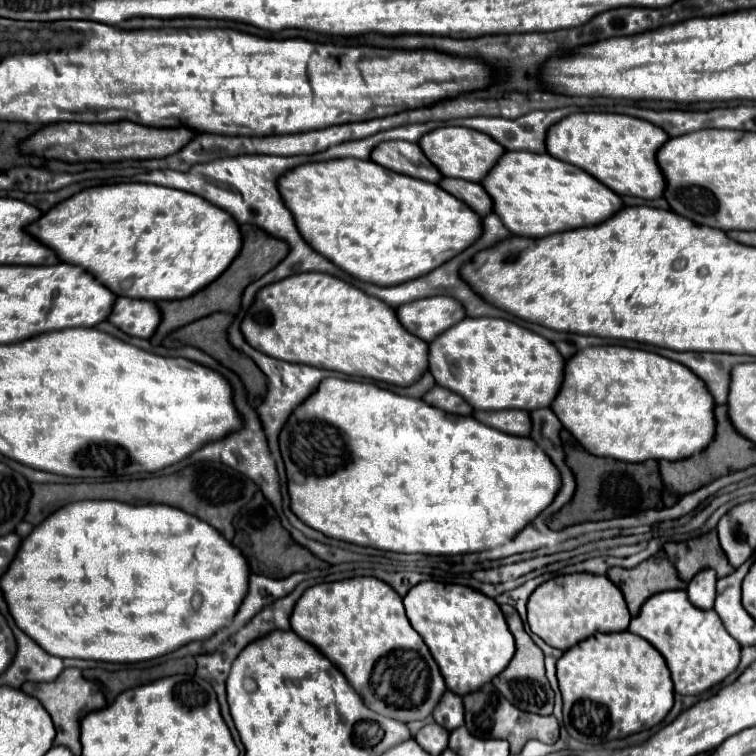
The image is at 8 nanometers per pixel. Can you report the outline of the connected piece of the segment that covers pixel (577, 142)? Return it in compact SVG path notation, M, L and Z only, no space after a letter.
M575 113L559 123L555 123L547 133L547 153L551 157L559 157L565 163L573 163L579 169L585 169L589 175L605 183L609 189L613 189L619 195L635 195L643 199L657 199L663 195L663 171L659 169L659 163L655 161L655 153L661 149L661 145L667 141L667 133L659 129L657 125L651 125L643 119L619 115L619 113Z

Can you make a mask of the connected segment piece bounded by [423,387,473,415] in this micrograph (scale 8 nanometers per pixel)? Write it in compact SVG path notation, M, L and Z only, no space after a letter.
M433 387L423 401L427 401L429 405L435 405L447 413L459 413L459 415L473 415L473 407L467 405L467 401L463 401L463 397L459 397L457 393L451 393L449 389L443 387Z

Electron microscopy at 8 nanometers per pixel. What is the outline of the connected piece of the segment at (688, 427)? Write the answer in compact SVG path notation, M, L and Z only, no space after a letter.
M605 345L587 347L571 357L565 365L565 379L551 409L563 427L593 455L611 457L625 463L643 463L649 459L679 461L699 453L715 437L717 421L713 413L715 401L707 393L707 385L681 363L669 361L657 353L643 349Z

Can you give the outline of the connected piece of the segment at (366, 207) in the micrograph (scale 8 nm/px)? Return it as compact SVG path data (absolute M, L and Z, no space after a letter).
M331 159L327 163L307 163L303 167L293 169L291 173L285 173L285 177L281 177L281 181L279 181L279 191L281 191L281 197L283 197L285 205L291 209L301 235L305 237L305 241L313 249L317 249L317 253L323 253L323 257L331 259L337 267L341 267L349 275L353 275L361 281L371 281L375 285L399 285L399 281L411 281L415 277L423 277L423 273L431 273L431 269L437 269L439 265L443 265L443 261L449 261L451 257L455 257L455 253L461 253L463 249L471 247L473 241L479 239L479 233L483 233L483 229L479 225L481 217L477 213L471 213L471 209L467 209L467 205L463 205L463 201L459 201L457 197L451 197L445 189L439 189L439 185L427 183L427 181L421 181L421 179L415 179L415 177L409 177L409 175L401 175L401 173L395 173L395 171L389 171L381 165L377 165L375 161Z

